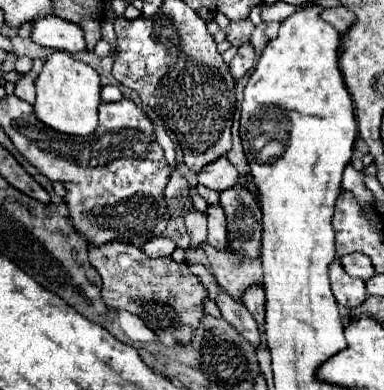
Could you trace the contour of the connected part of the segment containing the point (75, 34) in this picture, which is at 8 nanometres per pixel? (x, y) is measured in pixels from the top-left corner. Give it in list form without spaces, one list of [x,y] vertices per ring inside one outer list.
[[[47,16],[35,20],[31,38],[41,46],[49,46],[53,50],[63,50],[69,54],[79,54],[87,50],[83,28],[59,16]]]

